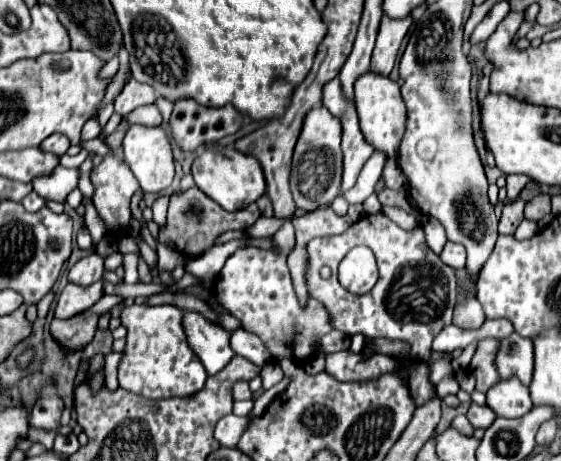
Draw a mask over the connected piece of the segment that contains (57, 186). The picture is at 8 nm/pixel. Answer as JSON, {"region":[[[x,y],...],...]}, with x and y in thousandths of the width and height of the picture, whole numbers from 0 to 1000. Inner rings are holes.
{"region":[[[102,358],[91,380],[59,388],[59,410],[80,436],[116,440],[116,427],[137,406],[137,397],[141,397],[141,367],[116,367],[109,358]]]}

